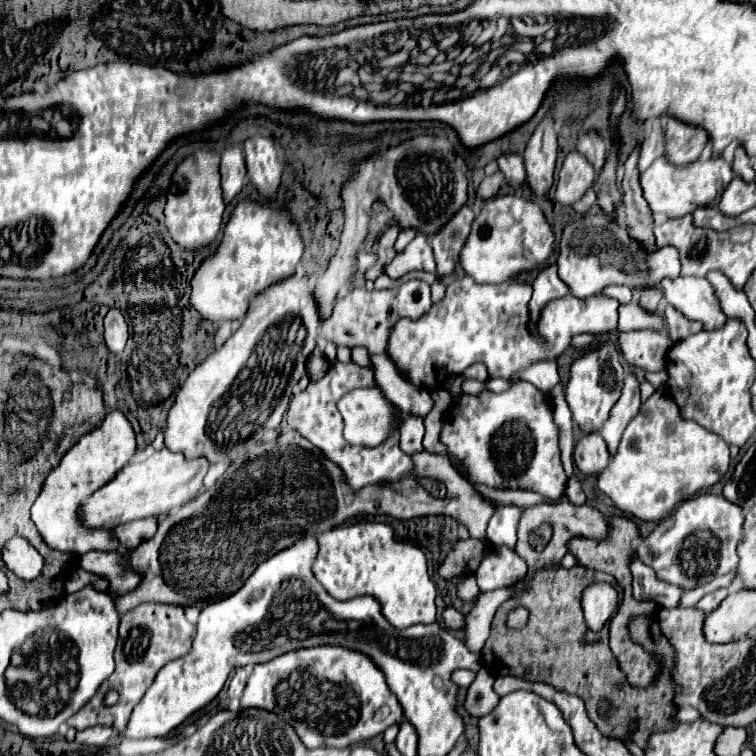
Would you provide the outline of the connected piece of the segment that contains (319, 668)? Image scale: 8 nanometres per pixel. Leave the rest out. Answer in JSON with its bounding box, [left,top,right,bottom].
[241,646,403,748]

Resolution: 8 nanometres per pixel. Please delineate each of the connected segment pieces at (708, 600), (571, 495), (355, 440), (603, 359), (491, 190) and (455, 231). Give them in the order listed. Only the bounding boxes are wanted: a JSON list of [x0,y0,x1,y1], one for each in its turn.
[[697,588,727,614],[565,474,585,504],[337,384,403,446],[565,338,625,434],[477,170,505,200],[431,204,475,276]]

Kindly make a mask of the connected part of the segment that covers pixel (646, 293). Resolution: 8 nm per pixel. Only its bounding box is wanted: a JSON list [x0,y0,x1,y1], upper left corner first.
[639,286,663,312]

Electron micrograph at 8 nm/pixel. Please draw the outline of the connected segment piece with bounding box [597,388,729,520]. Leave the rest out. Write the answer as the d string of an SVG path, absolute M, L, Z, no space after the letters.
M659 388L641 404L639 414L627 424L617 454L611 456L609 464L597 474L597 488L607 494L619 510L639 520L663 520L673 512L675 504L719 482L727 468L727 442L695 420L683 418L675 400L667 390Z

